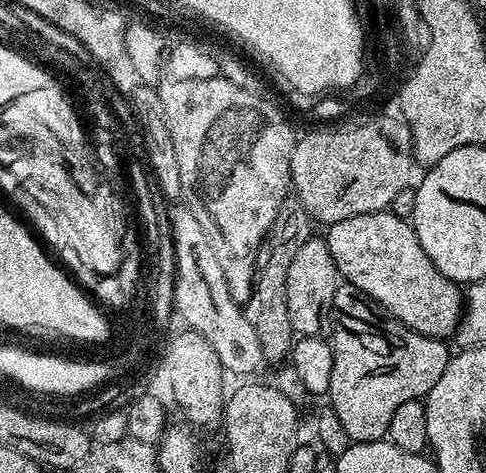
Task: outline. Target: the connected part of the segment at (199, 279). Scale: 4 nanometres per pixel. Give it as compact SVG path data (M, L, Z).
M177 205L168 215L176 258L173 294L176 317L181 317L188 329L203 335L207 344L215 348L215 356L219 356L221 367L230 375L256 375L253 373L260 366L266 365L263 348L259 348L259 336L255 333L248 313L231 296L223 268L219 268L215 248L211 248L211 240L207 240L203 224L195 220L195 212L191 212L188 206Z

